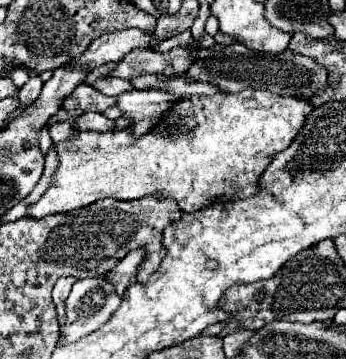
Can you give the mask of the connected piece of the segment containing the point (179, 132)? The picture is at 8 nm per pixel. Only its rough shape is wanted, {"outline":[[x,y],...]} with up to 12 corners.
{"outline":[[183,99],[141,137],[79,131],[27,215],[105,197],[251,197],[313,107]]}

